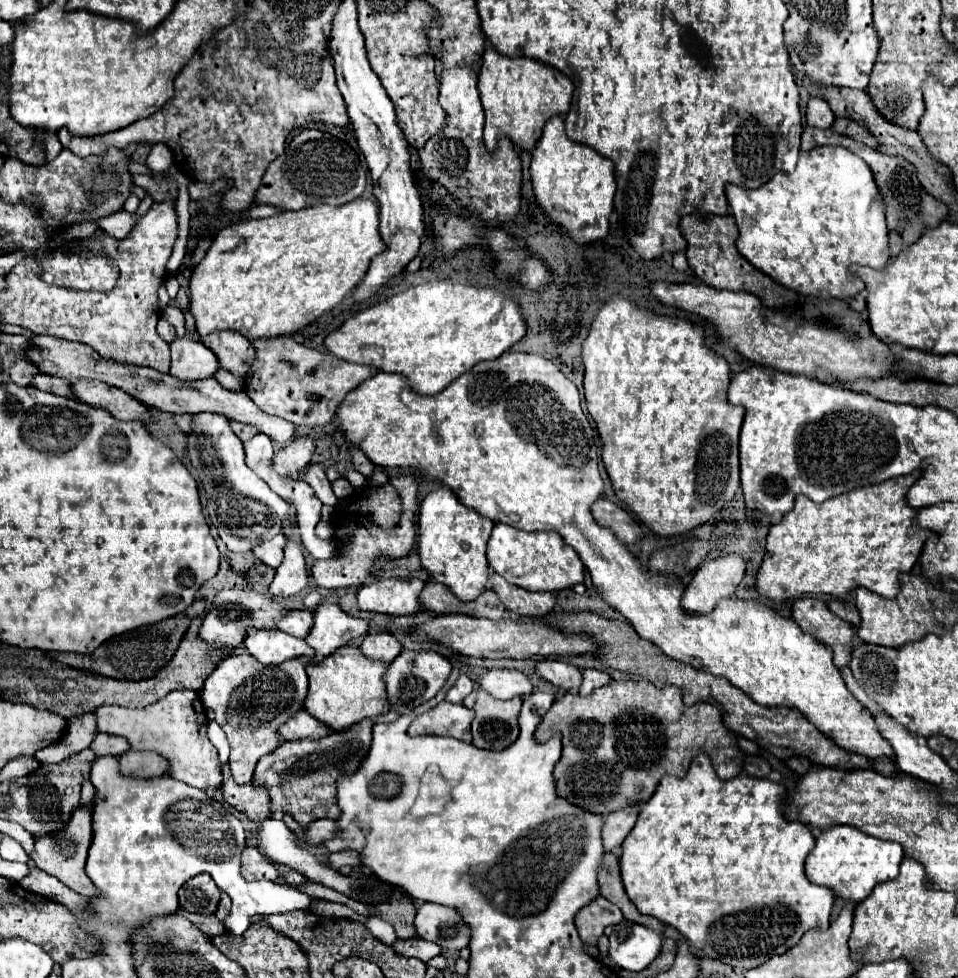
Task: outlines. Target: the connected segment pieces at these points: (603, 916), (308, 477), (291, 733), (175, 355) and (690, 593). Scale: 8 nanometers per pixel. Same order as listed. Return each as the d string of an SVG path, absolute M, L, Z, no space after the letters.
M598 896L594 902L586 904L578 914L576 914L576 928L586 944L596 944L598 936L602 936L604 928L616 922L622 922L622 910L614 906L610 900Z
M318 464L308 466L306 468L306 474L302 476L302 480L308 482L314 488L314 492L322 500L322 504L328 504L328 506L334 506L336 504L336 496L332 492L332 486L330 486L330 482L328 482L326 472L324 472L322 466L318 466Z
M298 710L288 722L284 722L278 728L278 734L282 740L300 740L300 738L318 740L324 734L330 734L330 730L322 722L316 722L316 718L312 718L306 710Z
M188 336L176 338L170 344L170 350L172 350L170 374L180 380L212 378L220 368L216 354L202 342L190 340Z
M736 554L706 562L686 586L682 608L690 614L708 614L714 606L734 594L744 576L744 560Z

